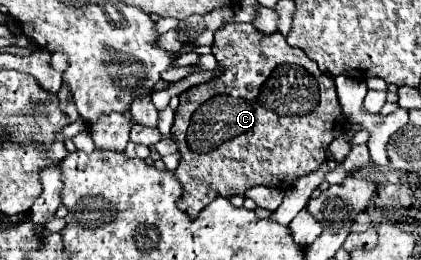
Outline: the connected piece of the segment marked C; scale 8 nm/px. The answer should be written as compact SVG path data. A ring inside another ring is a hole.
M228 23L216 31L212 55L218 61L220 73L180 95L180 105L174 113L172 125L178 153L182 155L180 165L174 171L184 187L178 207L190 219L198 217L198 213L216 197L244 195L246 189L254 185L292 187L298 177L316 171L328 159L324 153L328 151L330 141L342 133L342 119L346 119L342 117L342 107L334 93L334 77L322 73L318 65L302 53L302 49L290 47L286 37L280 33L264 35L258 33L252 23Z

